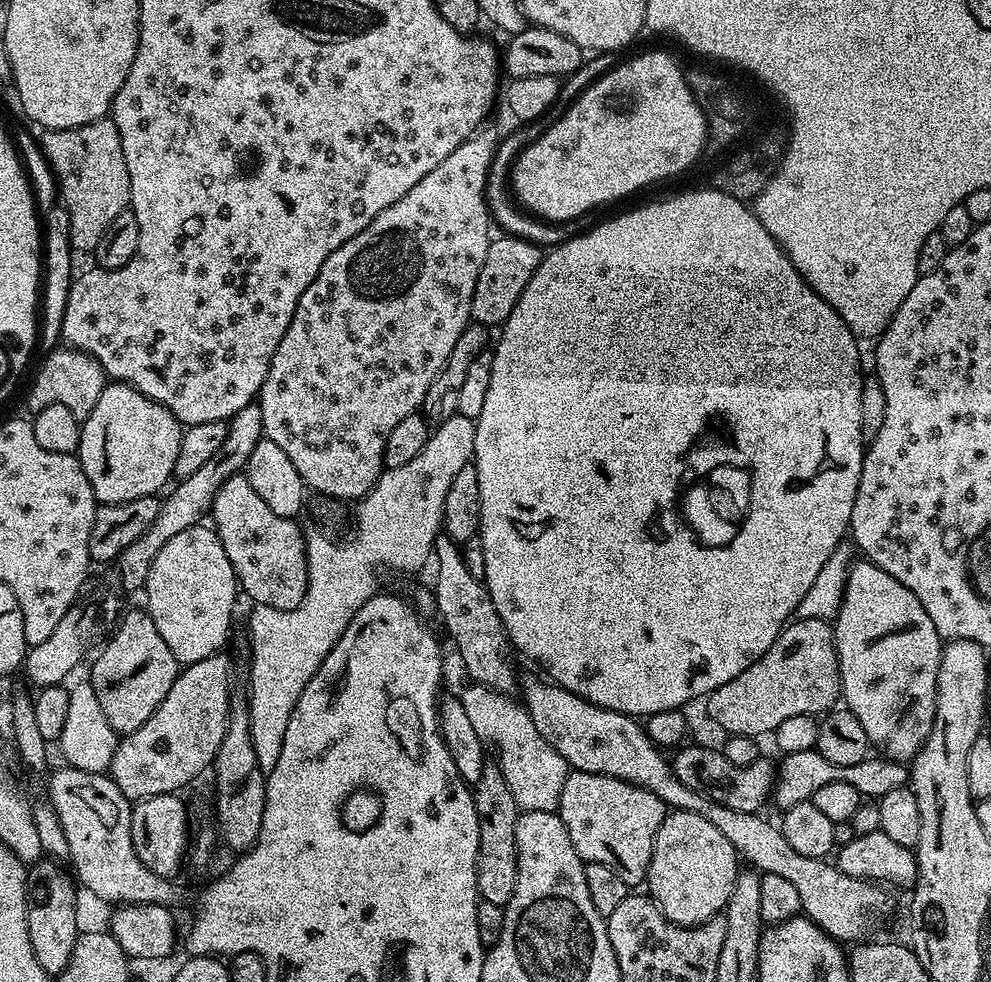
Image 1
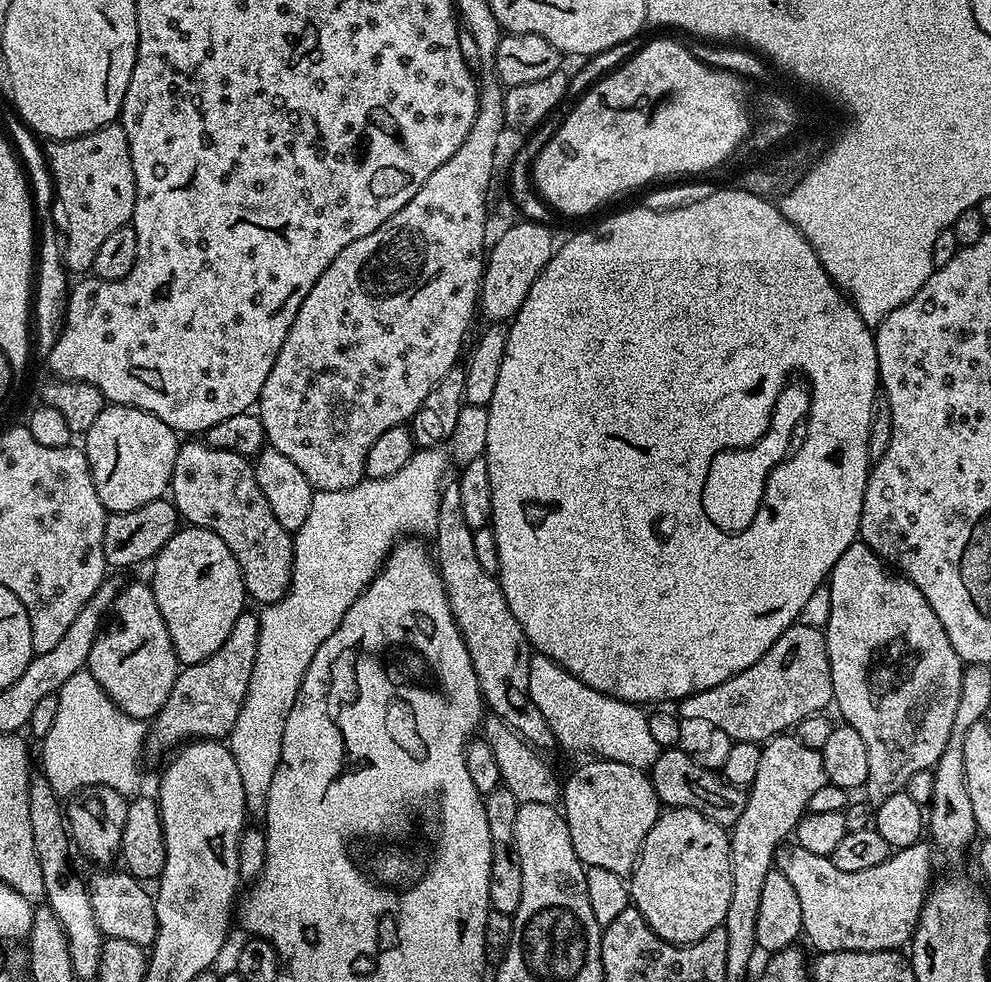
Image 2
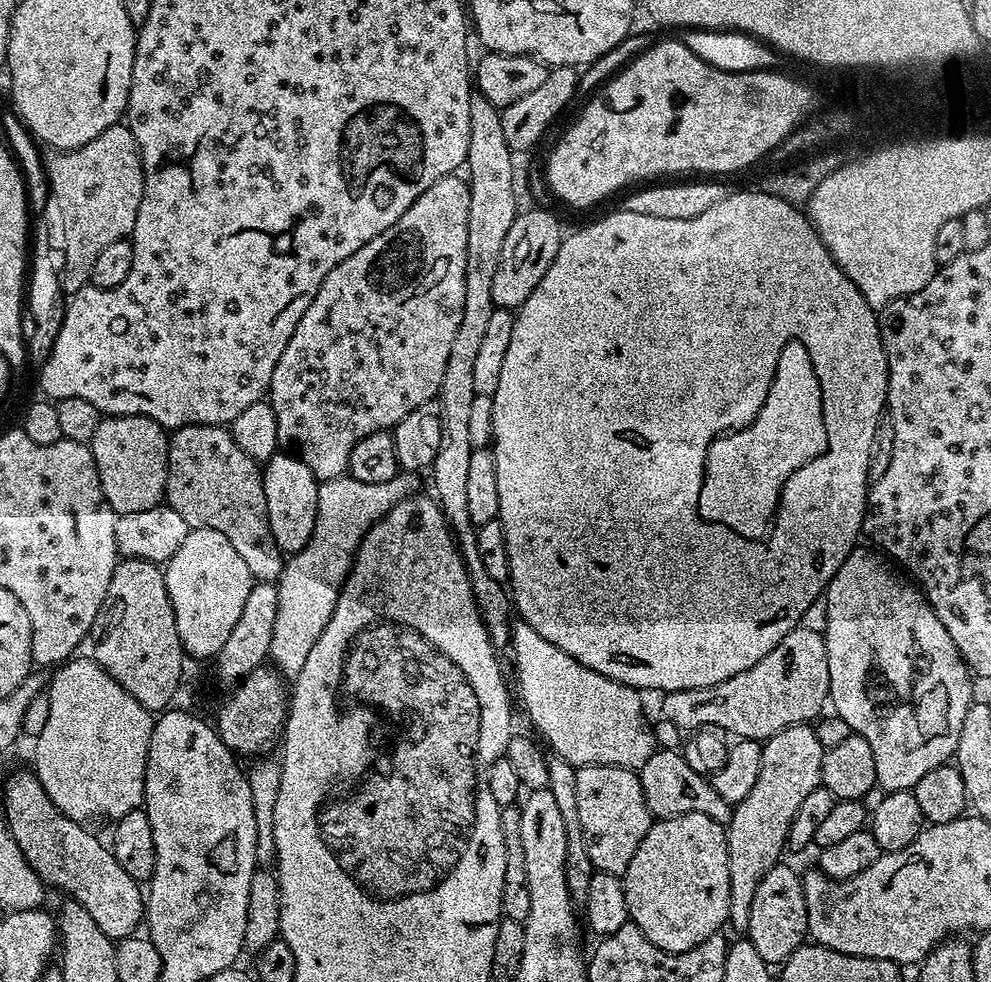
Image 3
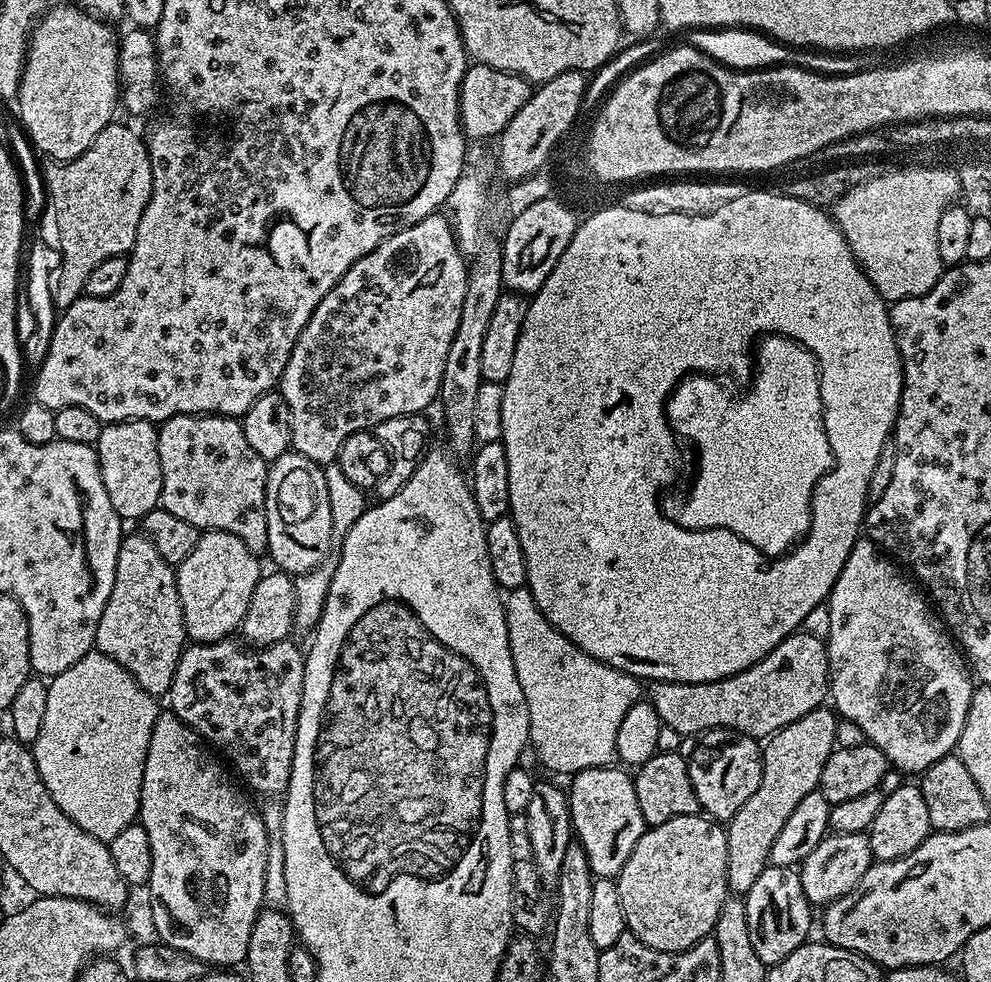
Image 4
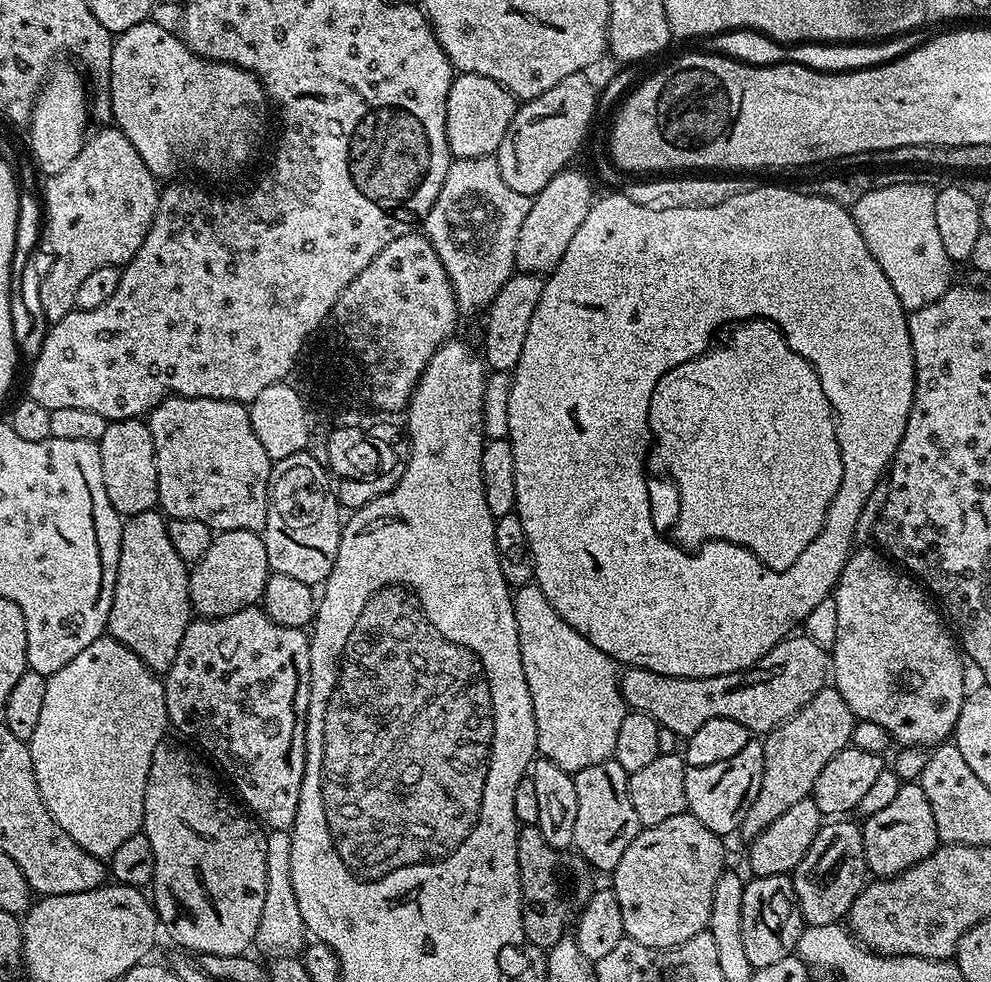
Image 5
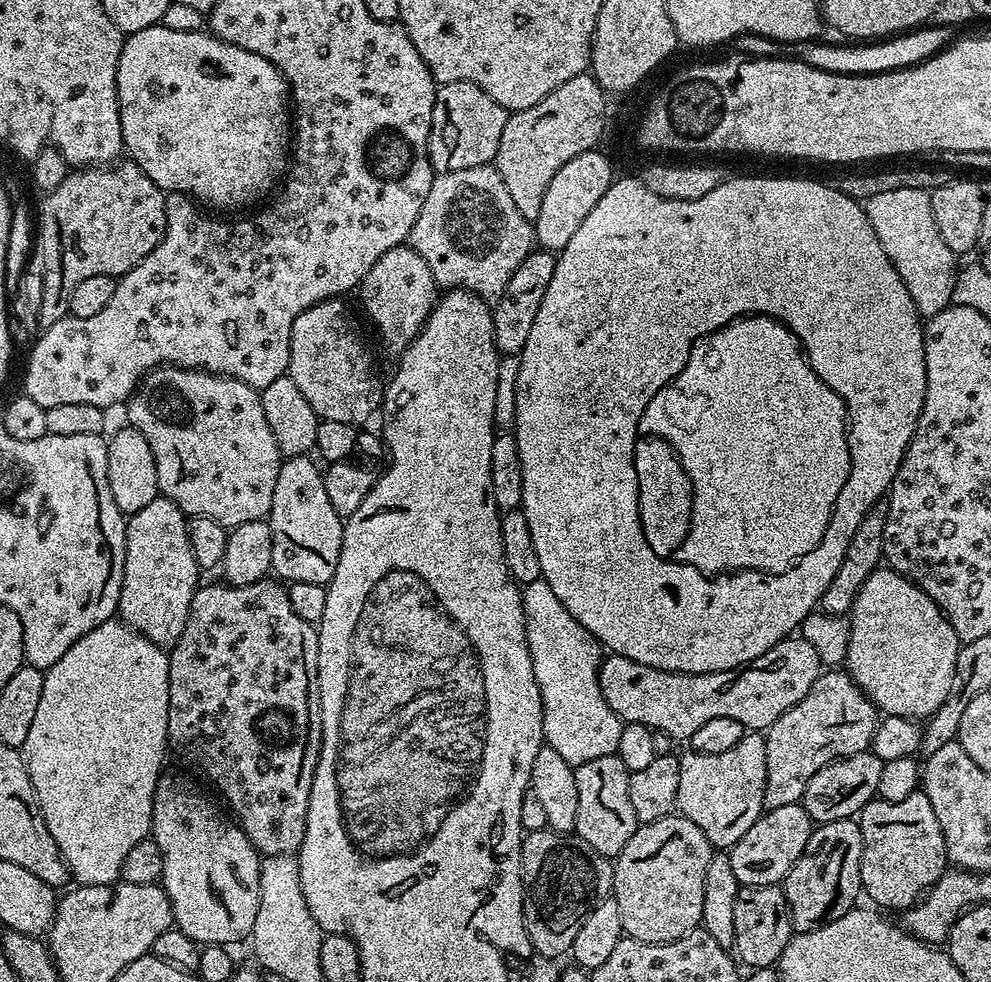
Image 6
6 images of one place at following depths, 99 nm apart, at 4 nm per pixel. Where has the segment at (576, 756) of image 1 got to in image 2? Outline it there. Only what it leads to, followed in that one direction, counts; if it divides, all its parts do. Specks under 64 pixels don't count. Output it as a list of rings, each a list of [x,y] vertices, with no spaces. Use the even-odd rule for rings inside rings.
[[[921,842],[912,844],[909,848],[902,848],[893,851],[886,862],[878,862],[878,866],[869,866],[866,870],[858,870],[851,872],[850,870],[838,870],[838,866],[834,866],[834,862],[822,854],[810,854],[810,850],[806,850],[801,844],[793,843],[792,848],[781,846],[777,849],[774,861],[775,871],[786,874],[786,879],[794,885],[794,891],[798,893],[798,902],[802,902],[802,926],[804,927],[803,935],[808,936],[810,943],[816,947],[817,953],[822,952],[890,952],[900,950],[911,941],[916,923],[920,917],[920,911],[924,905],[924,899],[928,897],[928,889],[934,883],[934,875],[932,876],[932,852],[934,848],[931,843]]]

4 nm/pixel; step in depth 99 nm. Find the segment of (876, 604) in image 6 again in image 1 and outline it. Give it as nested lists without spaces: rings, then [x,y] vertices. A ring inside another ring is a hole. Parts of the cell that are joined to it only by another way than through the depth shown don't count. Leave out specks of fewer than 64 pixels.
[[[869,560],[861,561],[855,561],[849,567],[844,600],[840,604],[840,613],[834,617],[842,700],[854,718],[862,722],[866,738],[873,749],[881,748],[879,751],[889,760],[908,762],[920,753],[920,747],[928,741],[934,726],[942,641],[922,602],[918,602],[918,598],[910,594],[910,590],[906,590],[898,578],[886,574]]]

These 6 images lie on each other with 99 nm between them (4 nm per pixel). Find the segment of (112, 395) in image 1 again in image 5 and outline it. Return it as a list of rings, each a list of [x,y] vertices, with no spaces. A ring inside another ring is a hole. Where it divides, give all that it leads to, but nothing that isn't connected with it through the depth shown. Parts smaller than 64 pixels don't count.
[[[140,418],[113,420],[106,426],[106,434],[102,434],[98,443],[102,458],[102,482],[106,486],[106,498],[110,498],[114,510],[124,518],[153,511],[158,504],[158,470],[156,469],[156,455],[154,454],[154,438],[150,438],[147,423]]]

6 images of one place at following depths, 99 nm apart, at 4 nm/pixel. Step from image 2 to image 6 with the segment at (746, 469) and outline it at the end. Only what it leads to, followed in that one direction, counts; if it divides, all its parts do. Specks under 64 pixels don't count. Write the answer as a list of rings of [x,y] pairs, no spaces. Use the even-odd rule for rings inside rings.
[[[753,314],[738,320],[731,320],[722,325],[715,332],[701,336],[690,350],[690,358],[686,366],[662,390],[650,398],[646,410],[642,410],[640,419],[641,437],[657,436],[664,440],[680,460],[686,474],[692,483],[692,517],[690,530],[678,546],[674,554],[675,563],[694,566],[705,576],[712,578],[717,574],[727,573],[729,570],[751,570],[753,572],[785,572],[792,568],[818,542],[822,542],[822,534],[826,534],[826,526],[832,517],[834,506],[838,502],[838,494],[842,494],[842,486],[846,486],[846,478],[850,474],[850,450],[848,449],[848,412],[844,408],[842,398],[814,374],[808,365],[808,358],[799,340],[786,325],[770,316]]]

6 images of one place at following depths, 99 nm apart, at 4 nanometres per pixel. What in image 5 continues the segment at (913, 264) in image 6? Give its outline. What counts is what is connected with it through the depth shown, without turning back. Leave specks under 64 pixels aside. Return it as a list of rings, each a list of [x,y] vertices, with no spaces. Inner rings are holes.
[[[895,184],[862,194],[850,211],[870,254],[890,278],[894,294],[909,313],[933,304],[948,288],[953,287],[954,261],[946,254],[938,226],[934,226],[936,192],[931,184]]]

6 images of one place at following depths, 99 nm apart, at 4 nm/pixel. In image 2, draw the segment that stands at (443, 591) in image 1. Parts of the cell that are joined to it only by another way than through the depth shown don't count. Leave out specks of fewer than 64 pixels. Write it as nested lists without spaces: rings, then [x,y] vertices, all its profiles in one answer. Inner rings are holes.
[[[455,482],[445,483],[440,490],[438,502],[438,526],[434,533],[434,559],[436,567],[440,569],[440,577],[450,602],[450,610],[454,614],[454,622],[464,639],[466,650],[470,654],[470,662],[474,666],[474,674],[478,678],[480,692],[484,695],[485,705],[491,715],[501,720],[506,727],[512,729],[534,751],[541,754],[557,751],[558,745],[555,734],[551,732],[542,711],[534,704],[530,696],[530,666],[534,652],[528,643],[522,626],[518,626],[518,618],[510,614],[510,606],[500,589],[499,579],[493,573],[482,570],[474,551],[474,529],[466,526],[466,517],[462,515],[462,498],[458,494]]]

